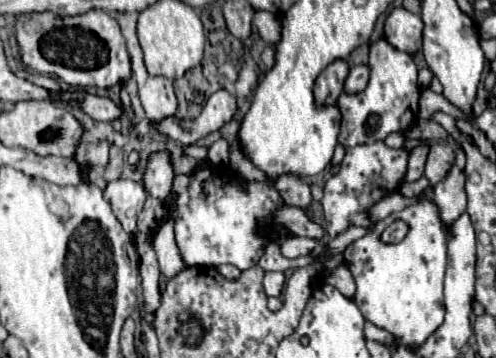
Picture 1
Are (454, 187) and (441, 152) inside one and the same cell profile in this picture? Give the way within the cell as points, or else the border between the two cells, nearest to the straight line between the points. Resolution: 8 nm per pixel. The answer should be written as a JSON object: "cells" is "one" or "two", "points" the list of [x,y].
{"cells":"two","points":[[431,187],[437,185],[439,181],[442,181],[448,175],[448,172],[454,165],[454,151]]}

